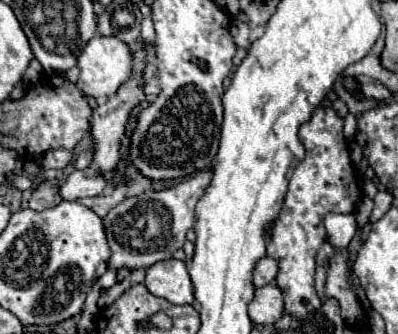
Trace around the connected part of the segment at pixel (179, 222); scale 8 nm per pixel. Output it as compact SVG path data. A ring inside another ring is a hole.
M201 170L181 182L165 186L161 190L153 190L153 196L131 196L115 206L105 218L105 236L109 240L111 258L109 268L149 268L155 262L171 258L175 250L183 248L185 234L195 224L195 206L199 198L205 194L213 178L211 170Z

